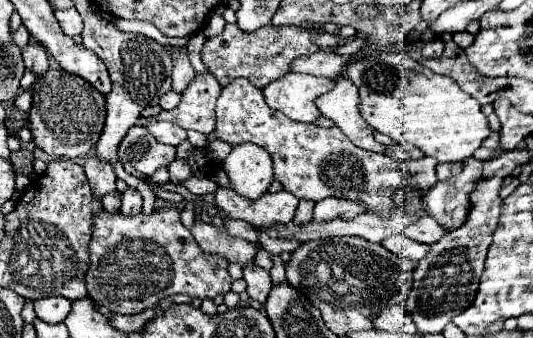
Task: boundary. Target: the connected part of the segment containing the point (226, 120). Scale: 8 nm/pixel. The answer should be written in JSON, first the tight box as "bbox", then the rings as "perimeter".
{"bbox":[216,78,410,214],"perimeter":[[[242,78],[222,88],[216,102],[216,138],[228,142],[230,146],[244,142],[262,146],[270,154],[274,162],[274,178],[284,186],[284,190],[292,192],[296,198],[312,202],[320,202],[328,196],[344,196],[366,204],[368,210],[378,214],[390,214],[394,208],[394,190],[410,178],[400,170],[396,160],[354,146],[348,136],[338,130],[338,126],[318,128],[314,124],[290,120],[264,102],[260,88]]]}

